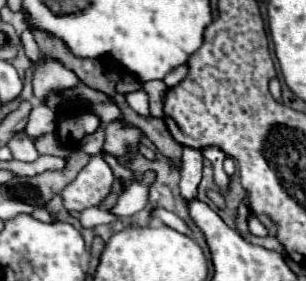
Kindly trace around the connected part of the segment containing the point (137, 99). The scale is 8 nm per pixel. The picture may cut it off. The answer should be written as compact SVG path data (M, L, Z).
M141 89L133 95L127 95L127 103L139 113L139 115L149 115L149 103L147 103L147 93Z

